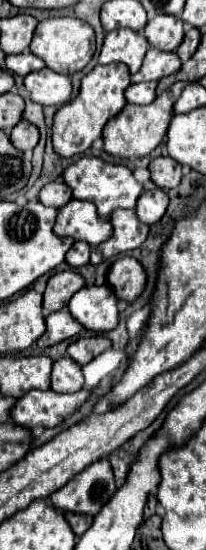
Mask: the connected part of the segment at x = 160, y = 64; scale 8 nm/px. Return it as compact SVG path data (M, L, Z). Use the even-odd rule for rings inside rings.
M149 49L141 69L131 75L131 83L141 83L141 81L159 81L167 75L177 73L181 67L181 59L177 57L177 53L167 53L167 51L159 51L159 49Z

